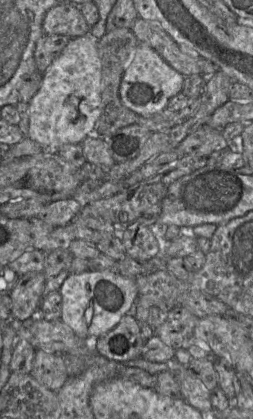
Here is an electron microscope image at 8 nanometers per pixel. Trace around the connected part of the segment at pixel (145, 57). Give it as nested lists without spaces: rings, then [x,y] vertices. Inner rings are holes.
[[[140,43],[122,77],[119,95],[122,104],[144,117],[166,109],[170,98],[182,92],[184,76],[171,67],[153,48]]]

